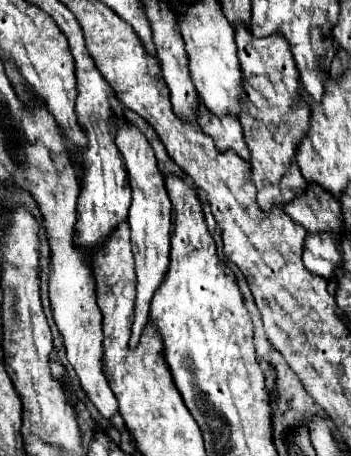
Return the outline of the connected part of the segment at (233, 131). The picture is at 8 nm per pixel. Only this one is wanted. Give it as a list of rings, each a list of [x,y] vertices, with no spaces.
[[[205,107],[201,109],[199,125],[203,133],[211,135],[219,151],[235,151],[241,159],[249,161],[249,149],[243,141],[243,127],[235,117],[215,117]]]

